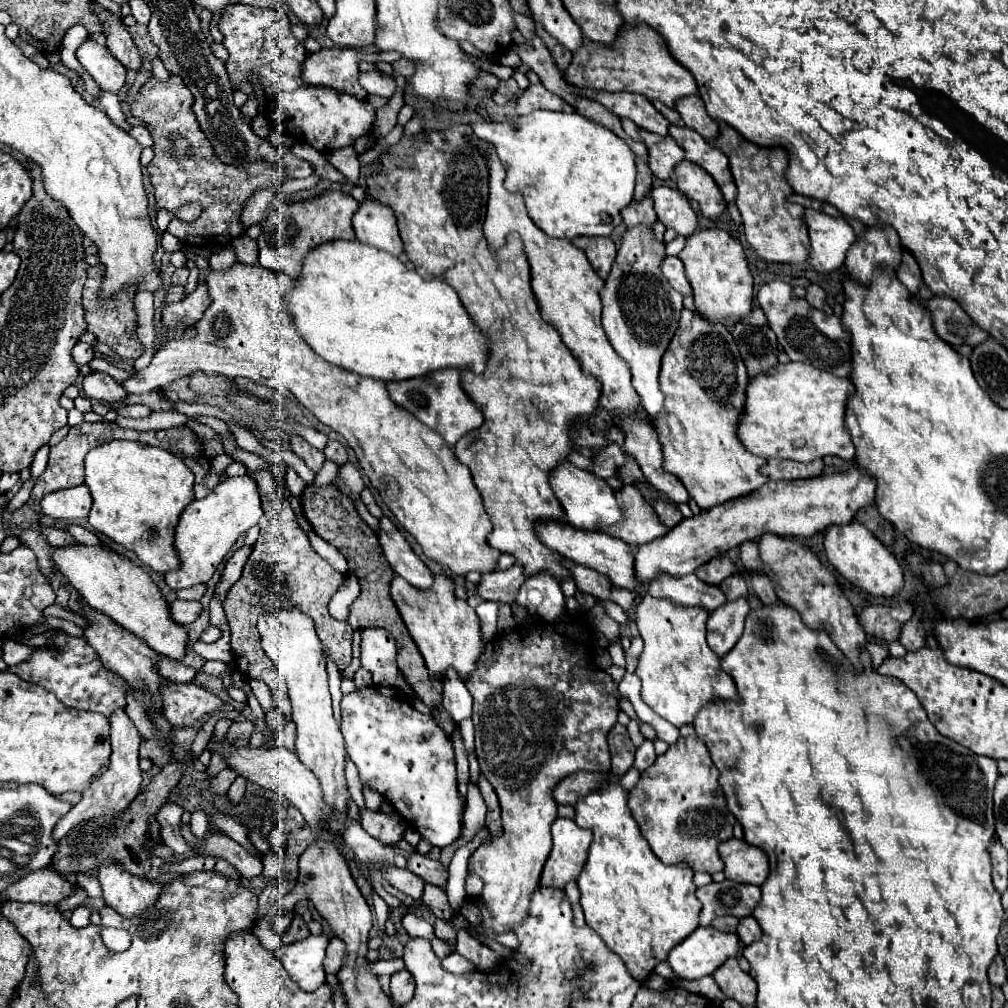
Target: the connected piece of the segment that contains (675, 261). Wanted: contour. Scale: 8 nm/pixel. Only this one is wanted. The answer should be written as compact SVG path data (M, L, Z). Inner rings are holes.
M667 256L667 258L663 260L661 270L663 270L665 278L669 280L669 284L671 284L677 292L681 292L683 296L691 296L691 294L693 294L691 284L689 284L687 278L685 278L683 264L681 264L681 260L679 260L677 256Z

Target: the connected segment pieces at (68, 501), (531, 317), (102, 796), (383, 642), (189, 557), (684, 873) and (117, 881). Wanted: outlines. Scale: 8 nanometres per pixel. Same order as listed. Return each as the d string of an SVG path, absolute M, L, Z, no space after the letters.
M87 484L77 488L67 488L61 492L47 494L41 500L41 508L47 516L55 520L73 520L73 518L87 518L91 510L91 494Z
M457 124L455 128L447 128L445 132L431 132L429 136L419 134L415 136L417 144L413 138L403 136L395 148L385 148L381 152L381 172L369 174L365 182L375 200L393 208L405 254L415 264L417 274L425 280L443 278L459 294L467 314L473 318L473 322L477 322L479 330L489 340L489 358L483 378L477 378L471 370L461 370L461 388L481 410L483 424L477 434L465 434L465 438L453 446L457 460L469 466L473 482L483 502L487 504L487 514L493 524L493 532L489 534L487 542L501 552L513 554L517 564L525 568L527 576L547 570L557 580L561 580L571 576L571 572L561 566L561 556L551 552L537 538L533 524L537 520L563 516L563 508L547 480L549 470L559 460L565 460L573 450L569 424L577 416L595 412L601 388L593 376L583 372L577 358L563 344L555 326L539 316L529 284L529 262L523 250L511 256L493 254L489 250L489 244L483 236L489 196L489 168L485 154L481 154L477 146L469 144L471 136L475 134L469 124Z
M115 710L111 716L111 764L107 768L107 772L97 778L95 782L91 782L89 790L83 792L83 800L79 804L73 806L73 810L57 824L57 830L53 832L53 836L59 840L63 838L73 826L77 826L79 822L83 822L85 818L95 818L97 814L105 814L109 810L123 810L125 806L129 806L129 802L133 802L133 798L139 794L141 790L141 768L139 768L139 746L141 746L141 734L137 732L135 724L131 722L131 718L127 716L125 710Z
M381 628L361 632L361 666L373 674L375 686L395 686L397 680L395 638Z
M249 474L223 480L213 494L193 500L181 514L179 524L175 526L175 552L179 556L179 570L169 570L165 574L165 582L173 590L189 588L195 584L209 582L217 566L231 552L239 534L247 532L251 526L259 522L263 516L257 484Z
M611 774L611 780L603 790L589 794L575 804L577 826L589 828L593 832L593 842L589 846L587 862L577 882L581 890L581 906L585 912L585 922L601 936L601 940L617 956L621 956L631 976L639 982L645 982L649 974L655 970L655 966L667 960L667 954L677 944L681 944L695 928L699 928L701 902L695 896L697 886L693 884L693 870L687 864L667 866L661 860L657 860L655 854L649 850L649 844L641 836L639 826L633 820L631 810L627 808L627 792L619 784L613 784L615 780L617 776Z
M105 862L97 872L97 880L103 886L103 900L123 918L141 916L151 908L163 892L163 884L137 878L127 870L121 870L115 862Z

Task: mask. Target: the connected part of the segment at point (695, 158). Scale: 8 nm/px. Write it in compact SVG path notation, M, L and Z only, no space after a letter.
M671 126L669 134L685 150L685 160L695 162L697 166L701 166L703 170L707 170L713 176L713 180L717 182L717 186L719 186L725 202L733 204L735 198L737 198L737 188L735 188L733 176L729 172L729 160L725 158L725 154L719 148L713 148L695 130Z

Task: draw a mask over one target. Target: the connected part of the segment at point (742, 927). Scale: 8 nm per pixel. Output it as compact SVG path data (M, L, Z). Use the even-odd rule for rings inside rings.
M753 916L741 918L739 926L737 926L737 936L741 938L741 942L745 946L749 946L751 942L755 942L755 938L761 938L761 926L757 924L757 920Z

